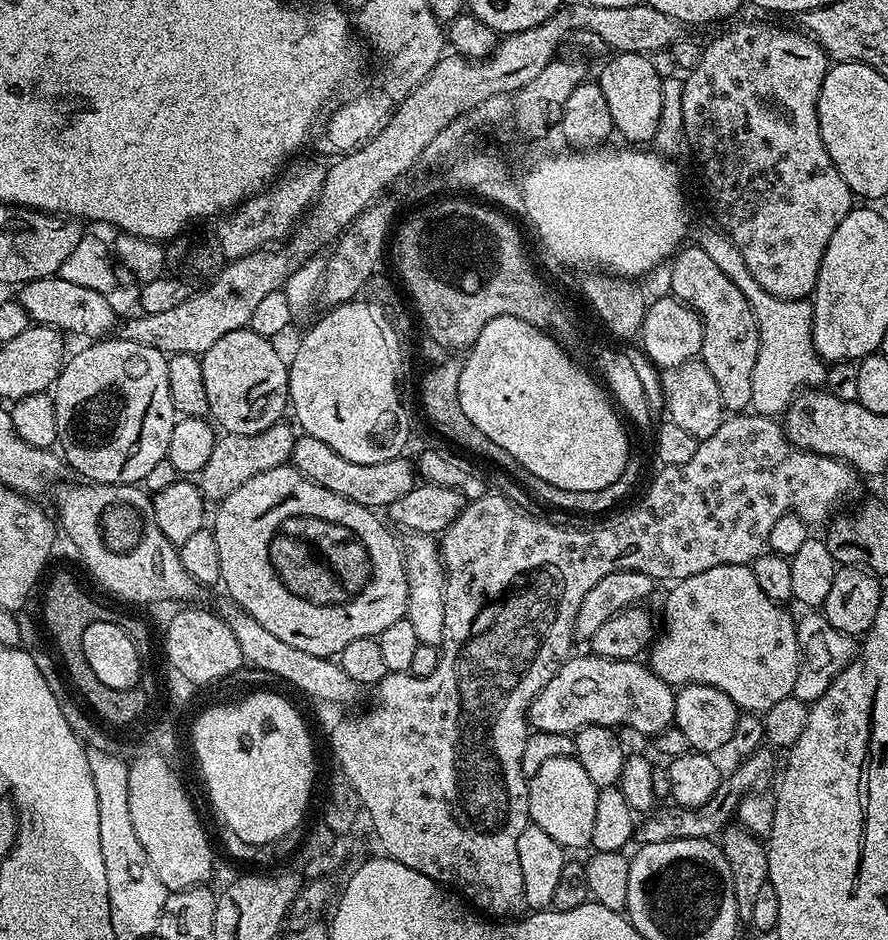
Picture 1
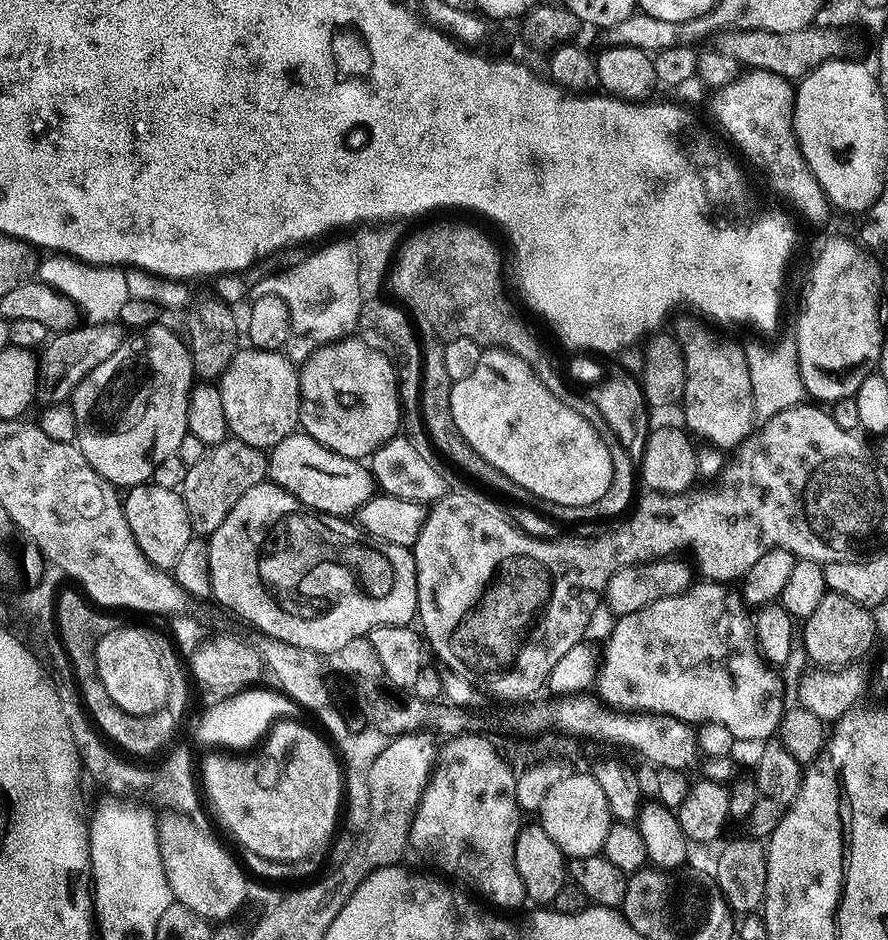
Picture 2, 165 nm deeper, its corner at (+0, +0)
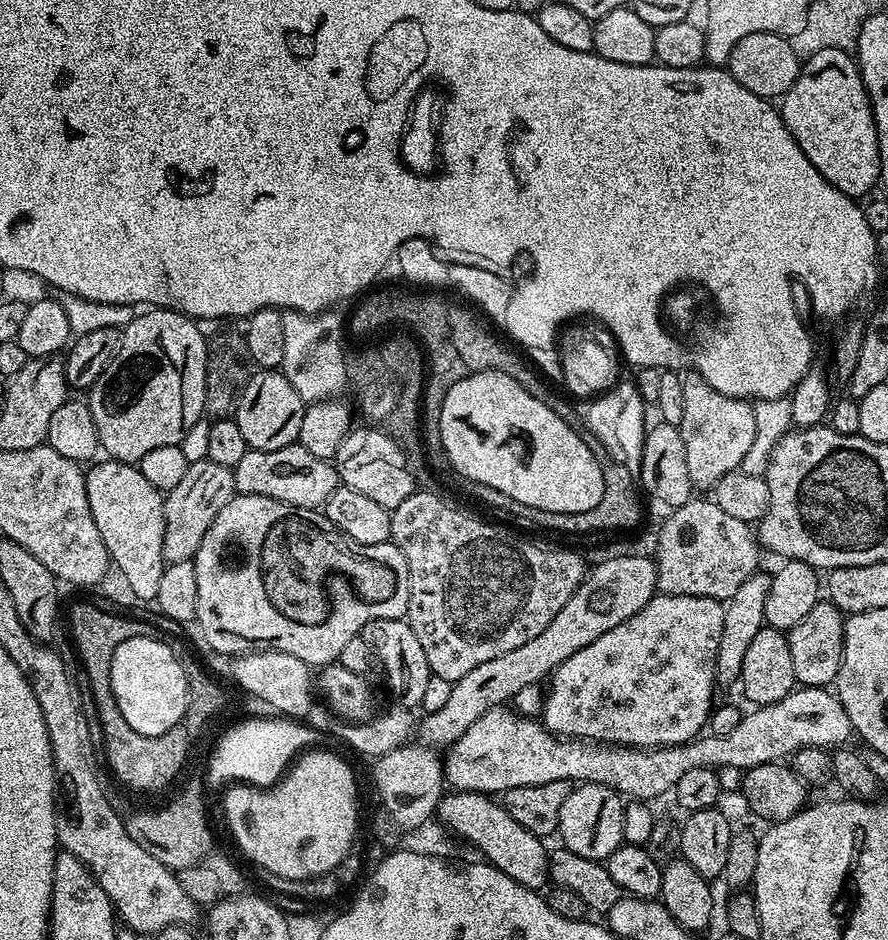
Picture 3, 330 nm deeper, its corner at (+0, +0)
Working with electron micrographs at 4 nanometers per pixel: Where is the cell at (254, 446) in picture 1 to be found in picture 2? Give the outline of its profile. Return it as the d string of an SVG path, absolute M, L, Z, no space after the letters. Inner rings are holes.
M229 438L220 444L211 445L204 457L188 465L188 473L182 485L182 495L190 526L197 537L207 538L230 514L234 502L250 490L250 486L265 483L268 474L268 458L261 449L246 442Z

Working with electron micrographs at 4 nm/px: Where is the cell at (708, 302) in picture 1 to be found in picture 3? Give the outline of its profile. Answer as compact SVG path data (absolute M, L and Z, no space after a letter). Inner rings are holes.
M689 371L683 377L682 398L686 398L686 407L682 410L682 422L678 425L682 434L682 446L686 446L686 466L690 469L690 482L693 489L712 490L715 485L731 472L737 471L746 452L754 443L755 410L746 400L730 398L726 394L718 394L714 386L710 386L698 373Z

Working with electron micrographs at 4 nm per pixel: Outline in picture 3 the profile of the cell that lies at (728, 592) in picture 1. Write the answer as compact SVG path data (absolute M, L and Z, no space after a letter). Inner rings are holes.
M657 594L638 614L626 618L614 630L606 630L602 638L594 638L590 646L578 650L566 662L556 667L550 676L552 685L546 688L543 697L542 723L549 732L559 734L564 738L583 738L589 742L603 742L609 746L635 746L637 748L650 748L653 746L667 746L669 744L686 744L701 735L700 727L709 723L714 707L712 691L718 688L716 682L716 659L718 658L718 642L722 642L722 626L724 625L724 604L713 596L666 596Z

